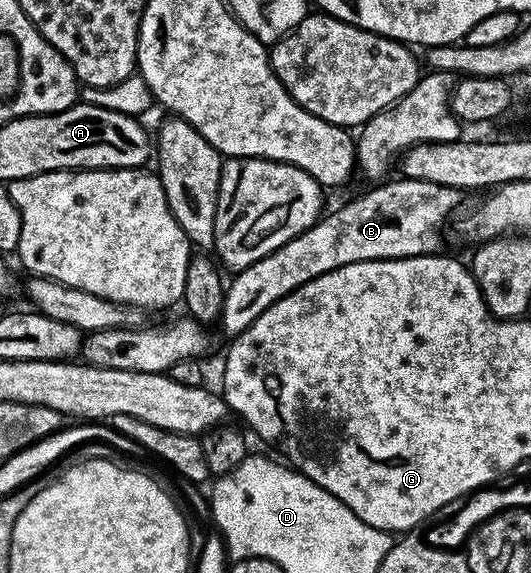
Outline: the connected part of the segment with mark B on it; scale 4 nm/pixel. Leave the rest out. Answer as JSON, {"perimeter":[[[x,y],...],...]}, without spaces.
{"perimeter":[[[396,178],[390,184],[378,183],[370,192],[357,196],[354,200],[346,202],[342,208],[337,208],[333,213],[322,215],[316,224],[312,224],[305,232],[300,232],[291,242],[279,246],[270,256],[263,257],[259,262],[240,269],[232,281],[228,281],[225,289],[225,301],[219,321],[229,331],[230,337],[235,337],[259,314],[263,314],[275,302],[279,302],[287,294],[291,294],[299,286],[319,278],[319,274],[327,274],[339,266],[347,266],[364,260],[402,260],[404,256],[424,256],[438,251],[441,244],[440,224],[450,219],[456,213],[462,203],[462,193],[456,188],[439,186],[435,182],[423,182],[422,180],[406,180]]]}

